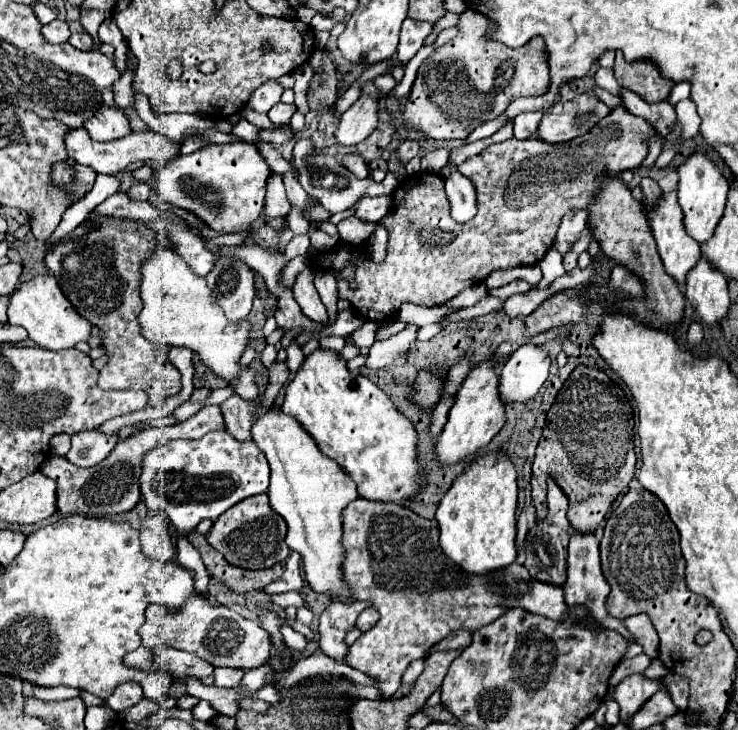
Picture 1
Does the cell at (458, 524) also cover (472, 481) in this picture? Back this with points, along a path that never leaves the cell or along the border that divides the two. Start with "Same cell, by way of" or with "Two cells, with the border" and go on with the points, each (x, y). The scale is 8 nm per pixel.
Same cell, by way of (465, 503)

